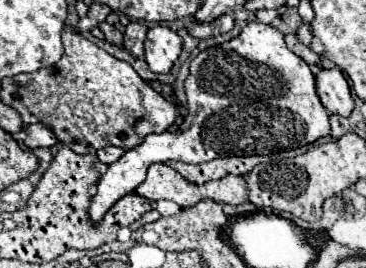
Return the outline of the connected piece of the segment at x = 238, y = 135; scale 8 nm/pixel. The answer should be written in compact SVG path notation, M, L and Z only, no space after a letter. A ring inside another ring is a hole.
M259 21L247 23L247 27L231 41L225 41L217 47L203 49L193 61L191 61L191 73L185 79L185 93L187 93L187 117L179 125L175 133L159 133L159 135L147 135L137 147L125 151L115 163L109 165L105 177L97 181L97 193L93 197L89 215L93 221L101 221L101 215L119 201L123 195L135 191L139 183L143 183L147 175L147 167L151 163L165 163L165 161L185 161L185 163L207 163L217 157L227 155L269 155L285 149L297 149L303 145L309 145L317 141L319 137L329 135L329 115L325 107L321 105L317 91L315 91L315 77L309 69L309 65L287 49L283 41L283 33L273 27ZM243 61L255 61L259 65L265 65L269 69L245 69Z

